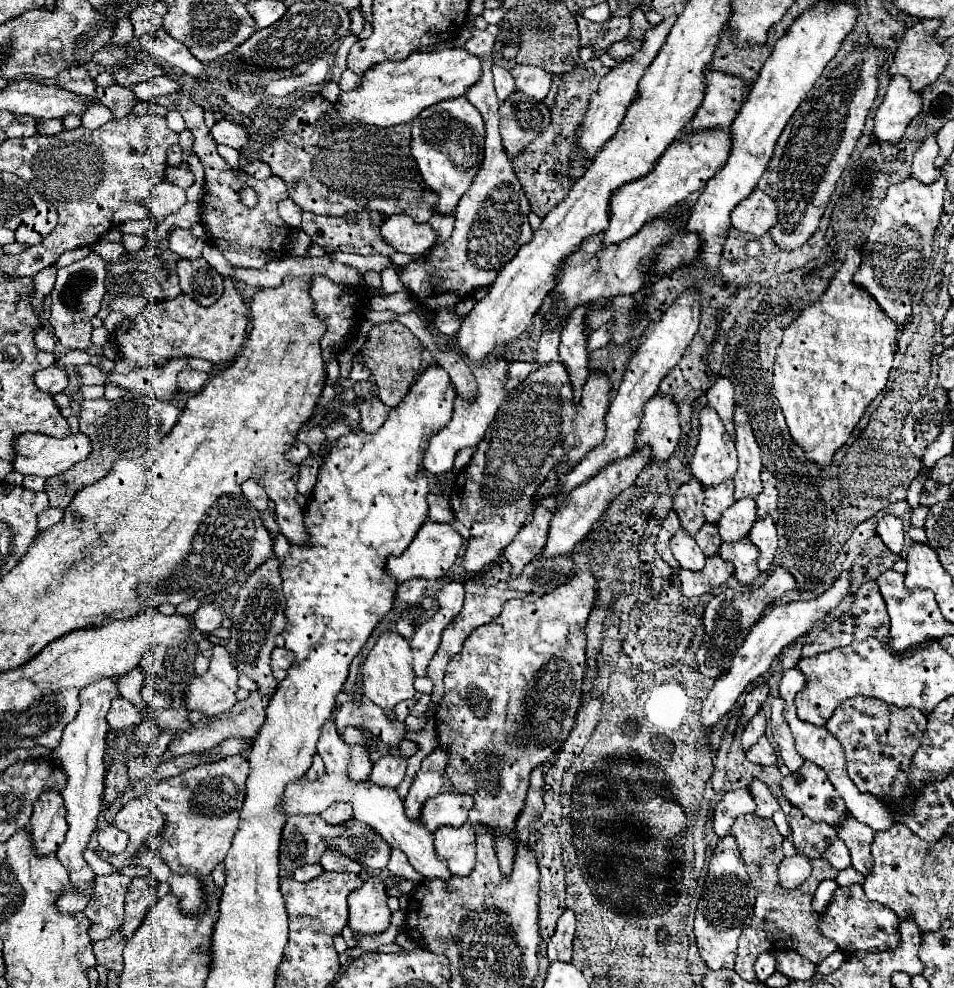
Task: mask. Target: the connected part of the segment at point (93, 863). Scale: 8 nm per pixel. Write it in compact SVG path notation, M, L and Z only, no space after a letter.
M85 850L85 852L83 852L83 856L85 856L87 864L91 866L91 870L95 872L95 876L99 876L99 874L113 874L113 872L115 872L115 868L113 868L107 860L99 858L93 850Z

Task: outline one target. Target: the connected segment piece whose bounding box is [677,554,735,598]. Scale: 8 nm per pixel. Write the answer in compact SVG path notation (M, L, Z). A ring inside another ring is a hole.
M719 554L709 556L705 562L705 568L701 572L691 572L687 568L679 568L679 580L681 580L681 592L685 596L701 596L705 592L711 592L713 588L721 586L731 574L733 564L725 562Z

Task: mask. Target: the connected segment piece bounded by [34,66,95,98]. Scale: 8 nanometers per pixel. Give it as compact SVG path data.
M73 66L69 70L63 70L57 78L43 78L36 76L34 81L41 85L56 85L75 92L75 94L83 94L83 96L91 96L95 94L95 82L89 78L85 66Z

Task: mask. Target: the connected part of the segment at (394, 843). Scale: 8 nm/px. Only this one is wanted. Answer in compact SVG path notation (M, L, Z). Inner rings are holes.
M333 718L323 726L323 732L321 732L317 744L317 753L323 761L326 761L327 770L319 780L309 782L303 778L303 780L297 780L295 784L287 786L287 792L285 792L285 812L287 814L321 814L325 808L333 806L335 802L347 802L353 806L353 818L371 826L391 848L403 850L417 872L421 872L425 878L449 880L451 874L447 872L447 864L435 856L433 834L429 834L427 828L423 828L423 824L419 820L411 820L405 814L405 806L403 806L401 796L397 794L397 788L379 786L379 784L373 784L371 780L353 782L349 778L349 774L347 774L349 760L351 760L349 746L337 734Z

